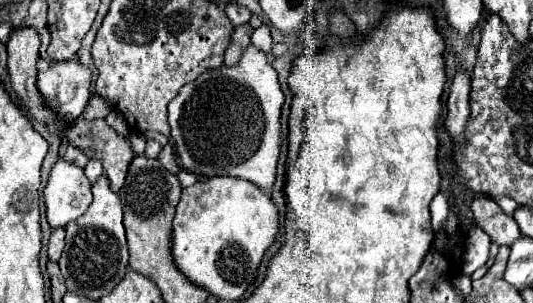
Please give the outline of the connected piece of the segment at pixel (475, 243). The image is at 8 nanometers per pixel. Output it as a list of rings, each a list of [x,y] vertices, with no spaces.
[[[473,226],[471,232],[469,232],[469,236],[467,236],[467,240],[465,240],[461,270],[471,276],[477,268],[485,266],[487,260],[489,260],[491,246],[493,246],[491,238],[479,226]]]

